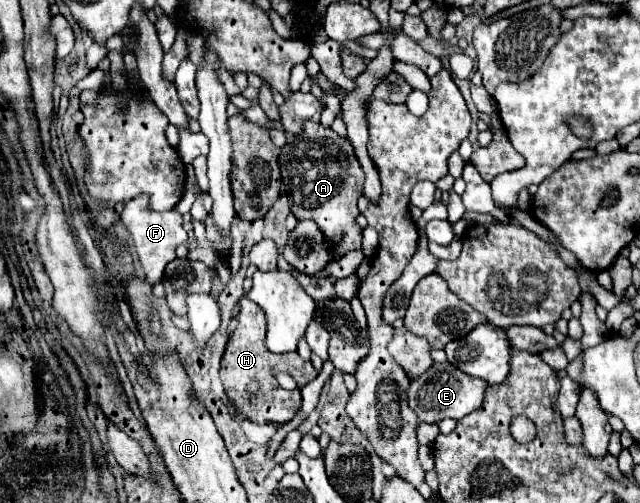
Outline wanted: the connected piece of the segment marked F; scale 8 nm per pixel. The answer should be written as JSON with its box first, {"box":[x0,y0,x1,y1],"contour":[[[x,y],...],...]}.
{"box":[122,196,188,286],"contour":[[[136,196],[136,198],[132,198],[132,200],[128,200],[124,204],[122,222],[126,224],[126,228],[132,234],[132,240],[134,240],[138,258],[140,258],[140,264],[142,264],[142,268],[146,272],[146,282],[150,286],[158,284],[160,278],[162,278],[162,274],[164,274],[166,264],[176,258],[176,248],[182,242],[188,240],[188,234],[182,228],[182,214],[178,210],[152,212],[150,206],[148,206],[148,196]]]}

